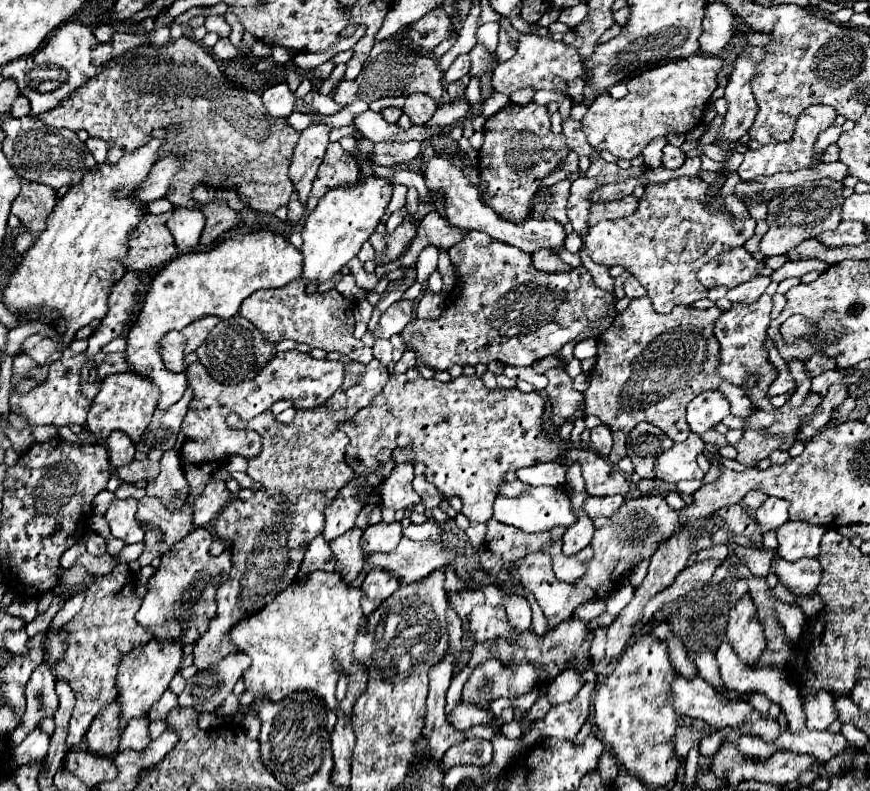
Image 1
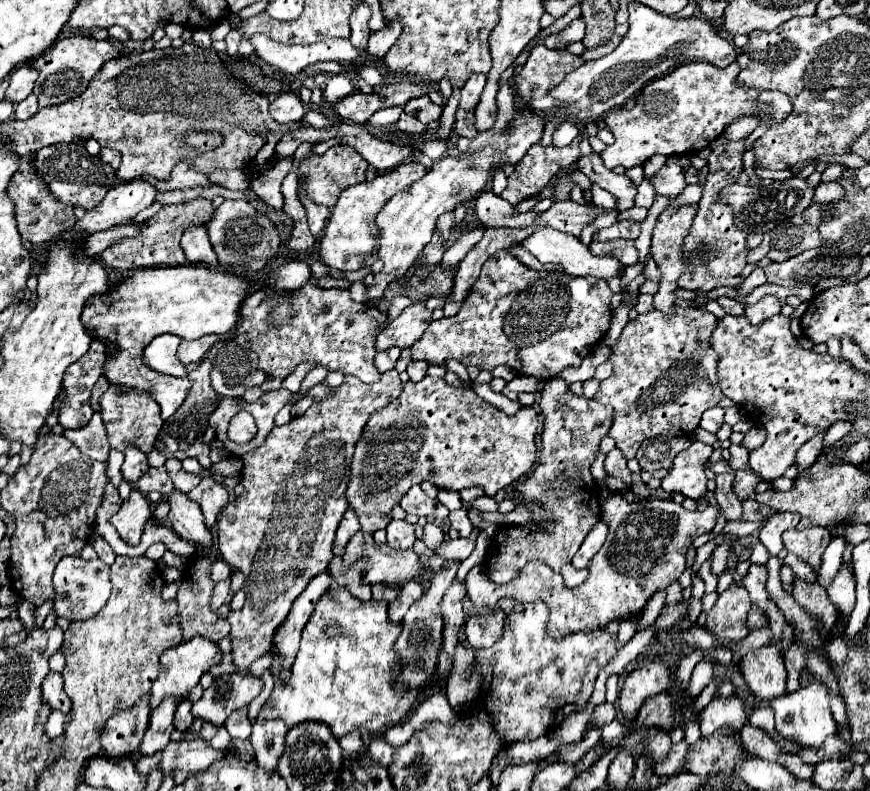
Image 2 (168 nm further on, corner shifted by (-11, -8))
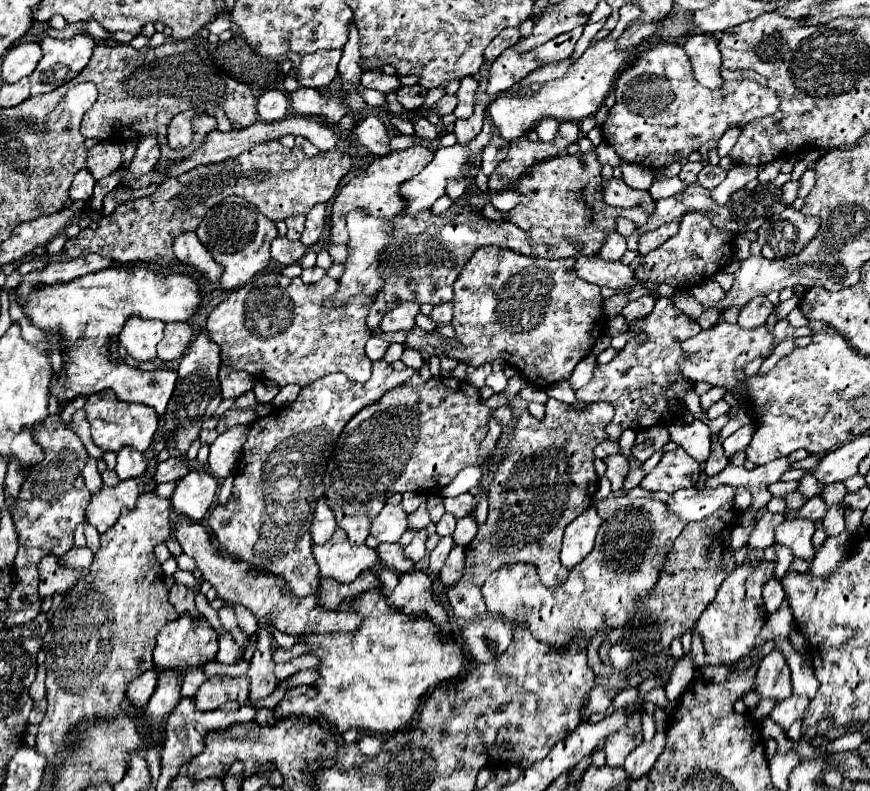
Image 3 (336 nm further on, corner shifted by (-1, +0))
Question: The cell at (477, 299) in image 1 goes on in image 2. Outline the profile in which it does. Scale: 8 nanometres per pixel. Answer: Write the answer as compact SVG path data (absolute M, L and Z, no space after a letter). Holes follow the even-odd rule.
M502 249L488 257L462 309L454 317L444 317L428 325L424 335L410 347L412 359L422 359L430 365L446 365L450 359L456 359L466 367L474 365L486 371L492 371L498 365L508 365L518 375L530 375L544 381L554 379L564 367L578 367L604 337L612 319L610 297L612 291L606 281L596 277L568 277L556 271L534 271L512 257L508 249Z

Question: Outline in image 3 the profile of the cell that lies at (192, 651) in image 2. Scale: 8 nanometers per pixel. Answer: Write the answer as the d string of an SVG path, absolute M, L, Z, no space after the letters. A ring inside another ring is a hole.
M190 613L180 615L170 625L162 627L162 633L158 633L158 643L154 647L154 667L158 671L164 669L176 669L176 671L188 671L194 667L204 667L208 661L212 661L218 653L218 631L208 625L206 619L194 621Z

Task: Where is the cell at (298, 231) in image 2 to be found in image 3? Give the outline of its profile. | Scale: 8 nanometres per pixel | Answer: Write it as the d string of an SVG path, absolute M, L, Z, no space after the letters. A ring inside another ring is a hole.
M304 215L288 217L288 219L286 219L286 225L288 225L288 233L286 233L286 237L288 237L290 241L300 239L300 235L302 235L302 231L304 231L304 221L306 221Z

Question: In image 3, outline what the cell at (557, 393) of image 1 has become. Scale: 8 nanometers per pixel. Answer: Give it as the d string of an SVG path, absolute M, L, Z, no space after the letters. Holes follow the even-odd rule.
M548 399L546 403L546 419L538 421L530 413L522 413L520 419L516 421L514 435L508 441L504 455L498 463L498 469L494 473L492 485L488 487L488 499L490 499L490 509L488 509L488 519L486 523L480 525L478 535L474 541L466 547L466 565L462 573L462 581L458 585L450 585L446 589L446 597L450 599L452 611L458 617L464 617L466 621L476 621L486 617L486 605L482 599L482 585L486 577L506 565L514 563L530 563L538 569L540 581L546 587L562 585L568 579L568 569L562 567L560 563L560 545L562 545L562 535L564 529L570 521L574 521L580 513L584 513L596 493L598 485L598 475L594 471L594 447L602 441L606 441L606 425L612 421L614 409L610 403L590 403L586 411L578 411L572 405L560 403L556 399Z

